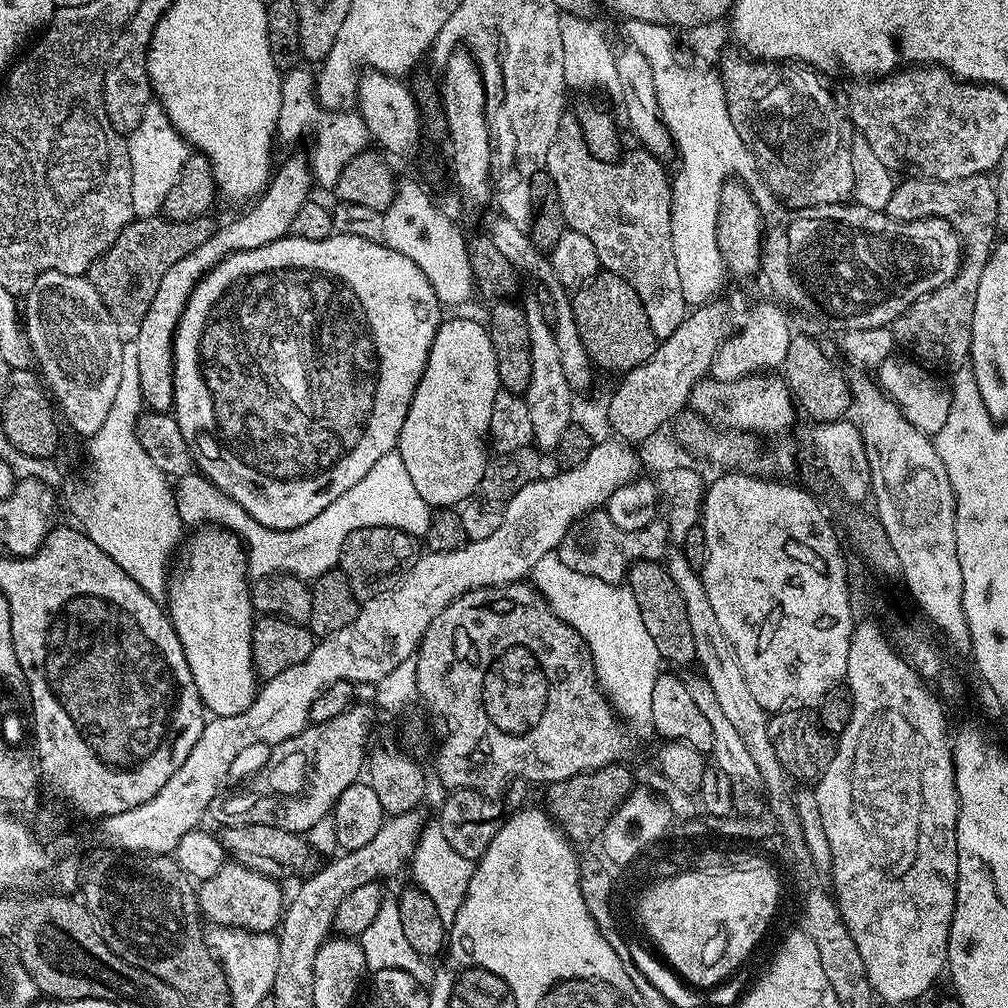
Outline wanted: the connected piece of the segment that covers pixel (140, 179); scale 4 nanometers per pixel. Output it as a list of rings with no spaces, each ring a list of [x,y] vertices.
[[[158,102],[146,106],[142,114],[142,122],[133,132],[127,133],[128,153],[130,154],[130,198],[132,199],[133,217],[149,217],[157,215],[163,209],[166,194],[170,194],[170,186],[178,182],[178,174],[182,174],[182,166],[190,155],[190,145],[178,129],[172,125],[164,108]]]

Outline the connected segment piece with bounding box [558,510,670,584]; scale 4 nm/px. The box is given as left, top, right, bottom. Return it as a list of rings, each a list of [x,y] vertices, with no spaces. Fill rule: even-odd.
[[[607,510],[588,512],[580,517],[569,528],[564,536],[564,541],[559,546],[558,555],[566,566],[581,571],[582,574],[593,575],[604,582],[620,584],[628,575],[628,568],[638,560],[654,560],[657,562],[665,559],[669,551],[668,532],[664,528],[649,526],[637,532],[618,530],[614,522],[610,522]]]

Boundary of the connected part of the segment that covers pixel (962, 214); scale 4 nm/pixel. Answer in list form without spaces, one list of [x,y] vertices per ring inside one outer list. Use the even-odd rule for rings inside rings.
[[[919,174],[909,176],[912,176],[909,180],[901,184],[899,181],[893,187],[886,209],[888,216],[895,220],[945,220],[960,236],[964,249],[955,278],[913,302],[891,324],[890,333],[911,359],[932,370],[956,370],[969,359],[974,302],[978,302],[978,282],[982,282],[982,270],[991,258],[994,247],[994,184],[987,175],[957,180],[931,180]]]

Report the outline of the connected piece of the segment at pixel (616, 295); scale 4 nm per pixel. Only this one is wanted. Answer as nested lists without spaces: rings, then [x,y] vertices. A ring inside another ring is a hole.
[[[601,271],[593,276],[589,283],[575,289],[570,299],[578,334],[582,334],[582,346],[586,346],[586,354],[597,369],[623,374],[642,366],[654,354],[658,341],[654,330],[650,330],[642,302],[634,294],[634,286],[613,272]]]

